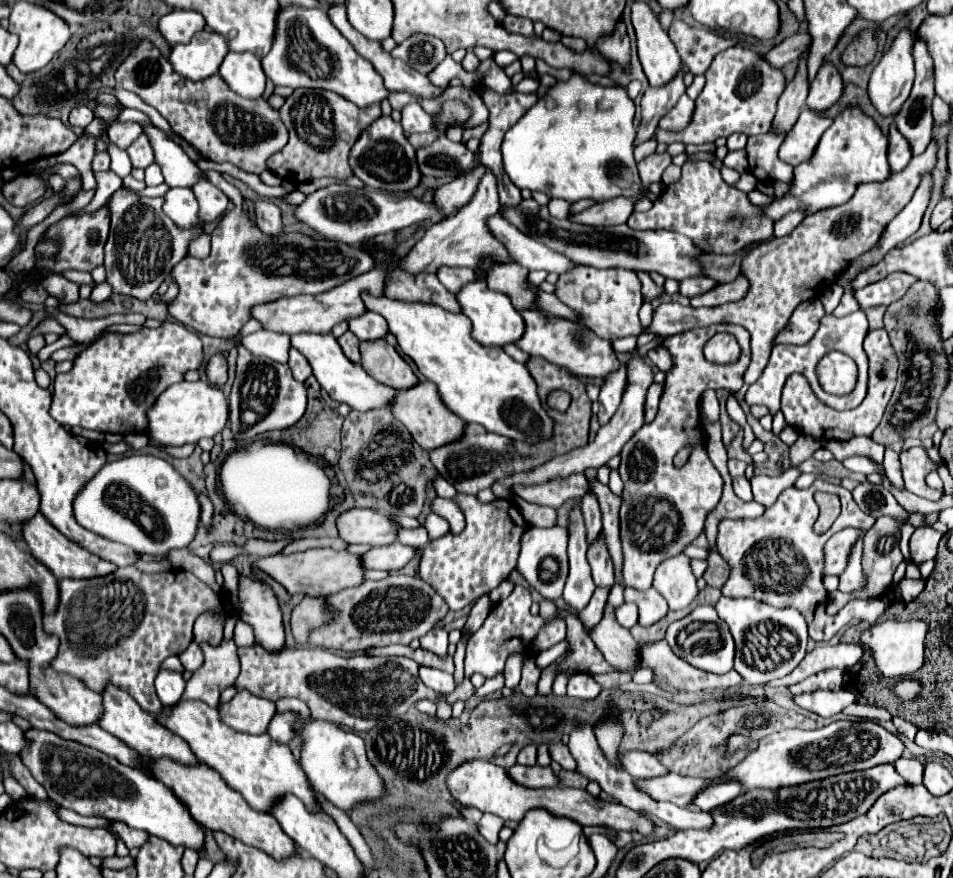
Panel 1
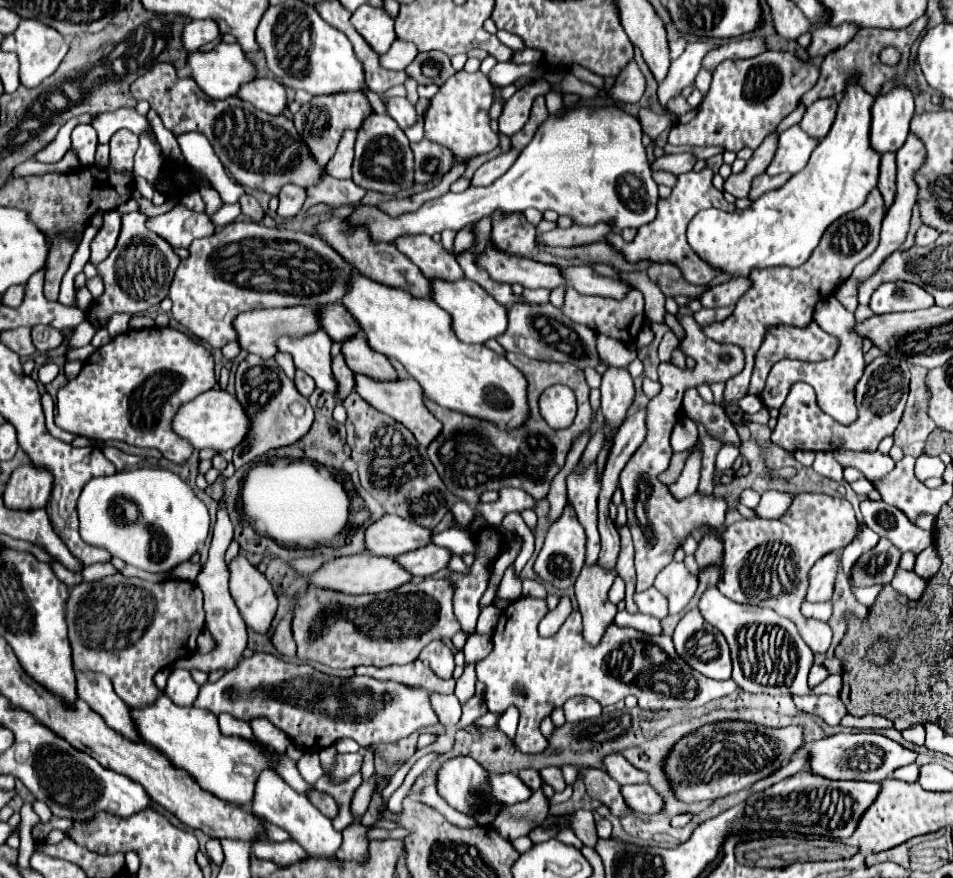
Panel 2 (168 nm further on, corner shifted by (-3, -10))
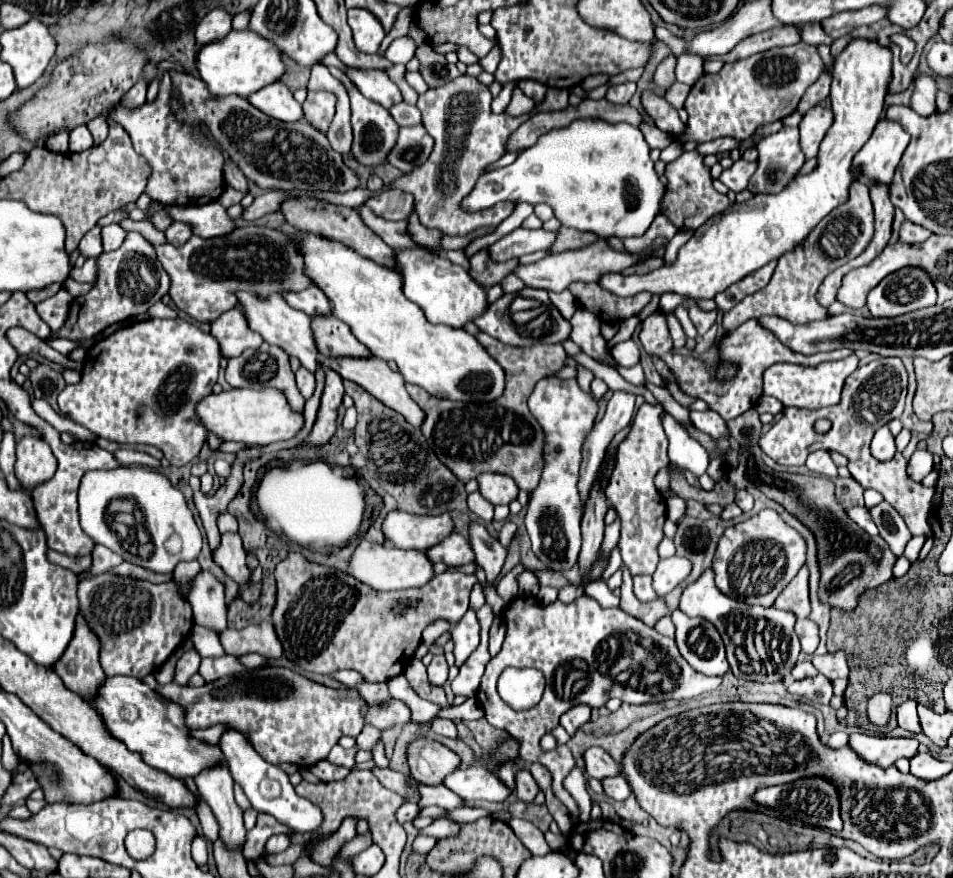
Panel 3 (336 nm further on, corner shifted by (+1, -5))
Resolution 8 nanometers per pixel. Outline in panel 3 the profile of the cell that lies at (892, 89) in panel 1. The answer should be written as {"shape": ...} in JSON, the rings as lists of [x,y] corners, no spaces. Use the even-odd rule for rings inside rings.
{"shape":[[[882,117],[868,143],[854,157],[854,165],[860,165],[860,177],[868,177],[874,183],[890,183],[908,141],[910,135],[900,123]]]}

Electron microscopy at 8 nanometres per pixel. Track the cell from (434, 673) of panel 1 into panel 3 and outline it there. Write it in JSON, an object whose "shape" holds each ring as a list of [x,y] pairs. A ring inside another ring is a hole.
{"shape":[[[434,717],[432,719],[432,731],[438,735],[446,735],[446,737],[456,737],[456,725],[450,719],[442,719],[442,717]]]}

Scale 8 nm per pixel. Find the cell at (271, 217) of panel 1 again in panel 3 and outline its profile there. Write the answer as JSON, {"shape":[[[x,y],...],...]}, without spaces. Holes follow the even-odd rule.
{"shape":[[[228,161],[228,163],[224,165],[224,179],[226,179],[226,183],[228,183],[230,187],[234,187],[234,189],[238,189],[238,191],[242,191],[242,193],[248,193],[248,181],[246,181],[244,173],[240,173],[240,169],[236,167],[236,163]]]}

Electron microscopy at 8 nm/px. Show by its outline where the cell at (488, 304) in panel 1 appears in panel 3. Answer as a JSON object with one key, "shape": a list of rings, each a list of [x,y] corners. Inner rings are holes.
{"shape":[[[420,247],[396,249],[394,253],[398,271],[404,277],[404,295],[424,309],[428,321],[462,329],[488,309],[486,289],[464,267],[450,263],[446,257],[432,257]]]}

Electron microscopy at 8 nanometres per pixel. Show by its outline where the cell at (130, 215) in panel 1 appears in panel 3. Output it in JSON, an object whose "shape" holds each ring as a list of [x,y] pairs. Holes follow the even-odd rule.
{"shape":[[[130,231],[116,251],[102,253],[96,259],[96,269],[96,287],[84,297],[76,297],[72,301],[64,327],[58,333],[52,333],[52,337],[68,337],[74,341],[96,337],[100,331],[104,331],[104,327],[112,323],[146,313],[170,289],[170,277],[160,265],[154,245],[136,231]]]}

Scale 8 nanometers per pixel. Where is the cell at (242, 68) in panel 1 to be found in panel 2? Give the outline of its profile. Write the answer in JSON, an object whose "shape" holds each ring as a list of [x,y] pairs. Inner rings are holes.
{"shape":[[[256,78],[244,84],[238,96],[266,114],[282,114],[286,108],[286,88],[278,80]]]}

